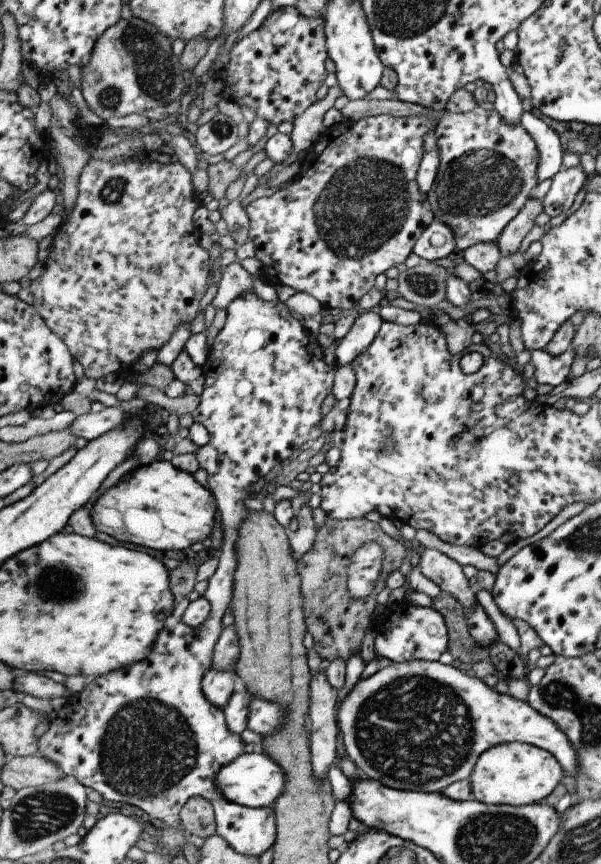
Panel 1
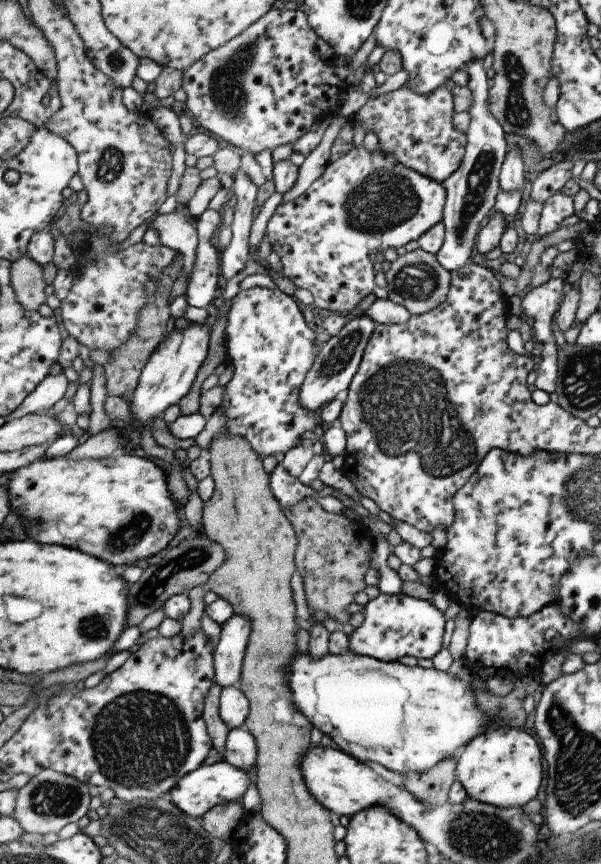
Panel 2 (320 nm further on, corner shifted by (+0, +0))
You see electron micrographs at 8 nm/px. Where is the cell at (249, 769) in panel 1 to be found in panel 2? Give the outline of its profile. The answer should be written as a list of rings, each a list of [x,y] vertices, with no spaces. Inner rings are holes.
[[[221,760],[212,765],[203,765],[187,776],[179,779],[179,782],[169,796],[181,811],[196,819],[202,819],[207,812],[218,804],[241,801],[249,788],[251,780],[249,774],[243,769],[233,766],[227,760]]]

